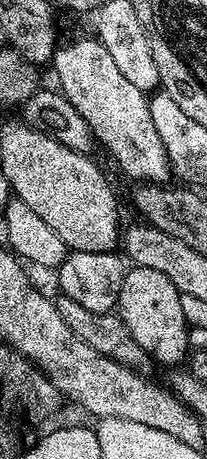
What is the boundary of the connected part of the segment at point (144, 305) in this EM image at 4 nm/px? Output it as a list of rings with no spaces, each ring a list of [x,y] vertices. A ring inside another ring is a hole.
[[[133,266],[124,272],[118,296],[120,320],[126,325],[126,329],[130,329],[130,337],[134,337],[134,341],[138,341],[138,345],[142,345],[142,349],[157,364],[176,365],[184,354],[184,358],[189,354],[190,327],[183,319],[180,297],[181,294],[169,279],[155,269]]]

